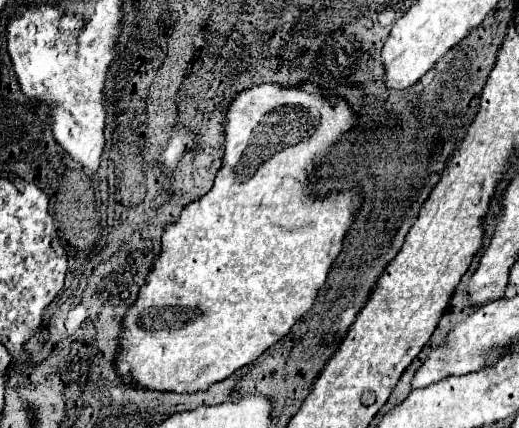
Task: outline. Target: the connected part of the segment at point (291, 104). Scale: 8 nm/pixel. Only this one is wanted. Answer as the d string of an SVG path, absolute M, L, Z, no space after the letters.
M262 83L256 87L250 87L246 91L240 91L228 111L226 111L226 129L224 129L224 159L222 167L214 179L212 189L202 195L200 199L184 205L180 217L174 223L168 223L162 233L162 249L158 259L154 261L154 267L146 275L144 285L138 291L138 297L134 305L126 311L126 315L120 321L120 351L116 353L116 373L120 375L122 383L132 385L136 389L150 389L150 391L174 391L174 393L198 393L206 391L212 383L218 383L226 377L230 377L236 369L256 361L268 347L272 347L276 341L280 341L290 327L314 305L316 291L324 285L332 261L338 257L342 239L346 231L350 229L350 223L354 219L354 213L360 209L360 189L346 189L342 193L330 193L326 199L314 199L312 185L314 179L308 179L308 173L314 169L314 163L318 157L324 157L332 145L352 127L356 127L358 117L352 113L352 109L346 105L344 99L338 97L322 97L318 93L306 93L298 87L282 87L276 83Z

